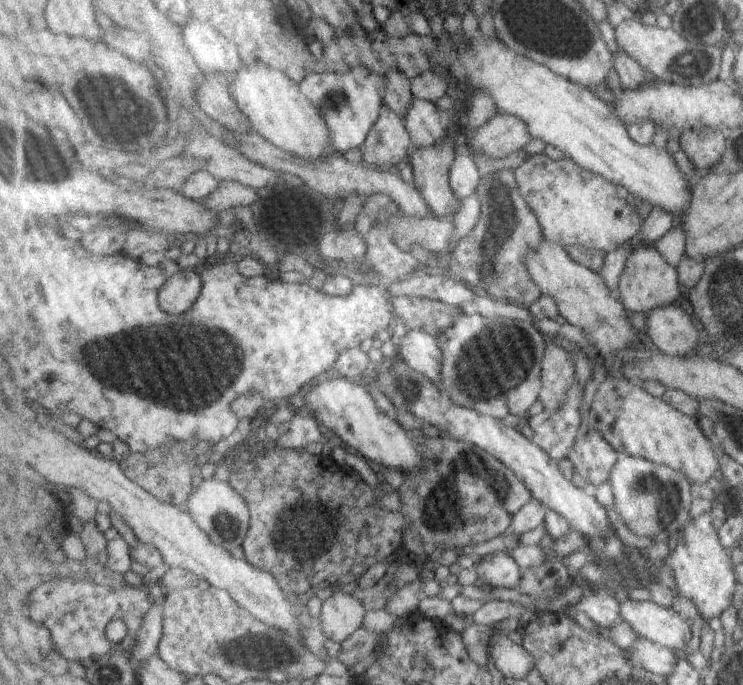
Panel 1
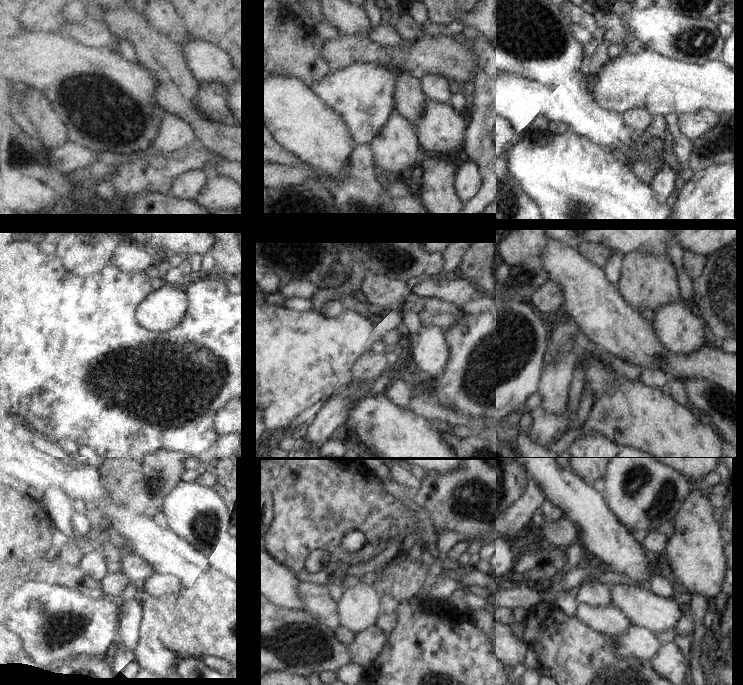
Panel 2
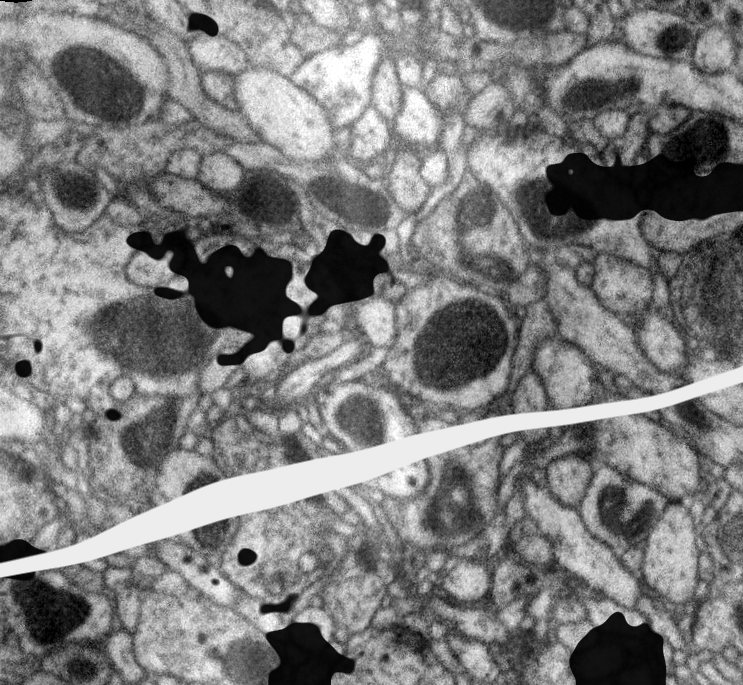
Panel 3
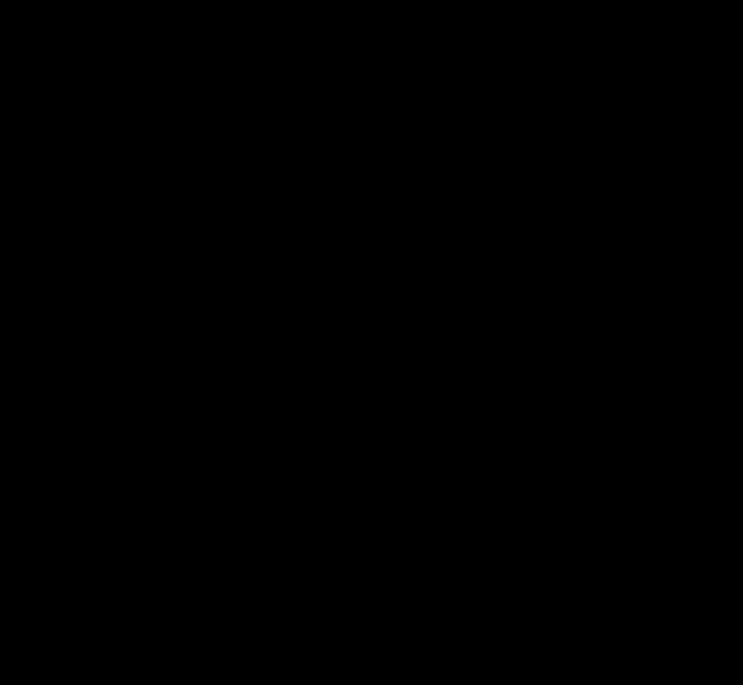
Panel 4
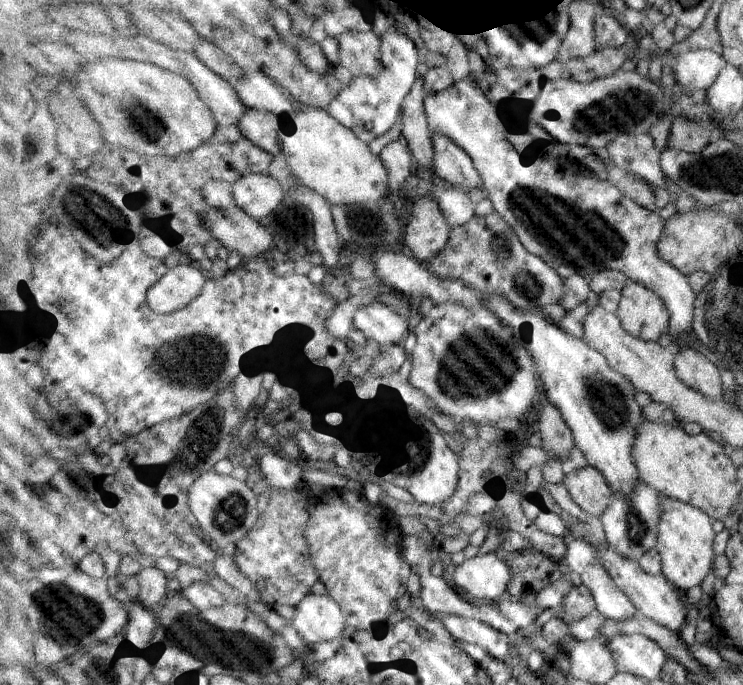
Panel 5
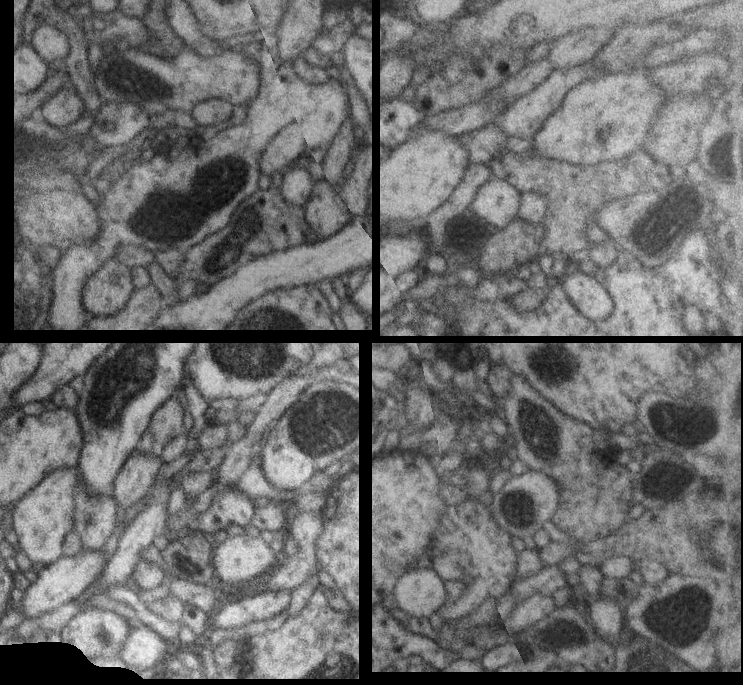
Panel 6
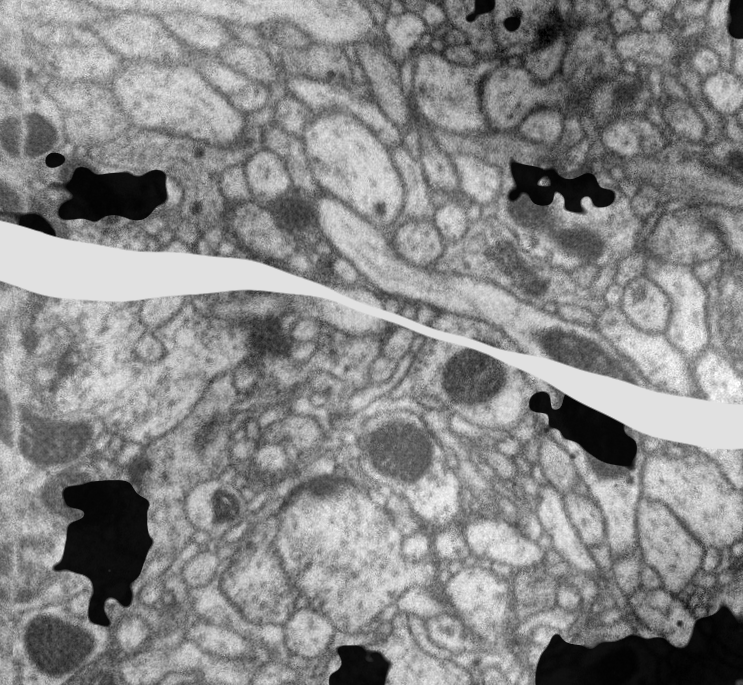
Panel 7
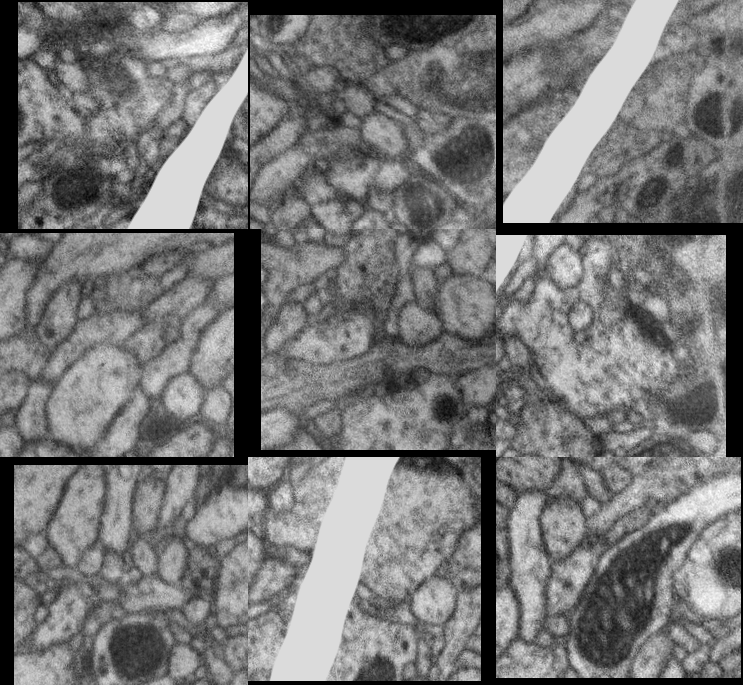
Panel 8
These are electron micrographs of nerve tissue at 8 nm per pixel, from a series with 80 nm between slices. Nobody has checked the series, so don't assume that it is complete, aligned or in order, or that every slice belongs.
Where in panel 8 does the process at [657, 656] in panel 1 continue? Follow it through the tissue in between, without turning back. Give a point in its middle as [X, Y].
[182, 660]

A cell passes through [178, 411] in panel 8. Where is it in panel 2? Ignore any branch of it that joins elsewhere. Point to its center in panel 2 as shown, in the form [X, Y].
[222, 194]

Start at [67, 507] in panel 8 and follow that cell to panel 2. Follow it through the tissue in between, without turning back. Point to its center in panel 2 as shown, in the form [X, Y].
[698, 555]

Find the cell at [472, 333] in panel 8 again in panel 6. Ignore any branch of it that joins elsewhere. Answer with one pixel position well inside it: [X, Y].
[153, 85]

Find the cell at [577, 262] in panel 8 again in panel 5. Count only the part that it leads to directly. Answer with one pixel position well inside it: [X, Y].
[179, 286]

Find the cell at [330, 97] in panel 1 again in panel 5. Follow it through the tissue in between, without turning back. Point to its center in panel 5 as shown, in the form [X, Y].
[371, 106]

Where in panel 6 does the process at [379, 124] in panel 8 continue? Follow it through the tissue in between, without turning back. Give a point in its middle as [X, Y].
[605, 619]

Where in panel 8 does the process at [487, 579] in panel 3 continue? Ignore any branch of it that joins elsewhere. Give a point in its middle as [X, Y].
[246, 580]

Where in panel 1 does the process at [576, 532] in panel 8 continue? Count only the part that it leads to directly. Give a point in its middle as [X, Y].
[648, 282]

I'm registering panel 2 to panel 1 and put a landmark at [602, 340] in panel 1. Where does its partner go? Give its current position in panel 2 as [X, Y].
[604, 329]

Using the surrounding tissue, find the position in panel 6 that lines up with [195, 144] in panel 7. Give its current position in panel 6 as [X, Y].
[567, 172]

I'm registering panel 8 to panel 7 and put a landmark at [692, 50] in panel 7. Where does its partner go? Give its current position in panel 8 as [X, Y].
[273, 261]

